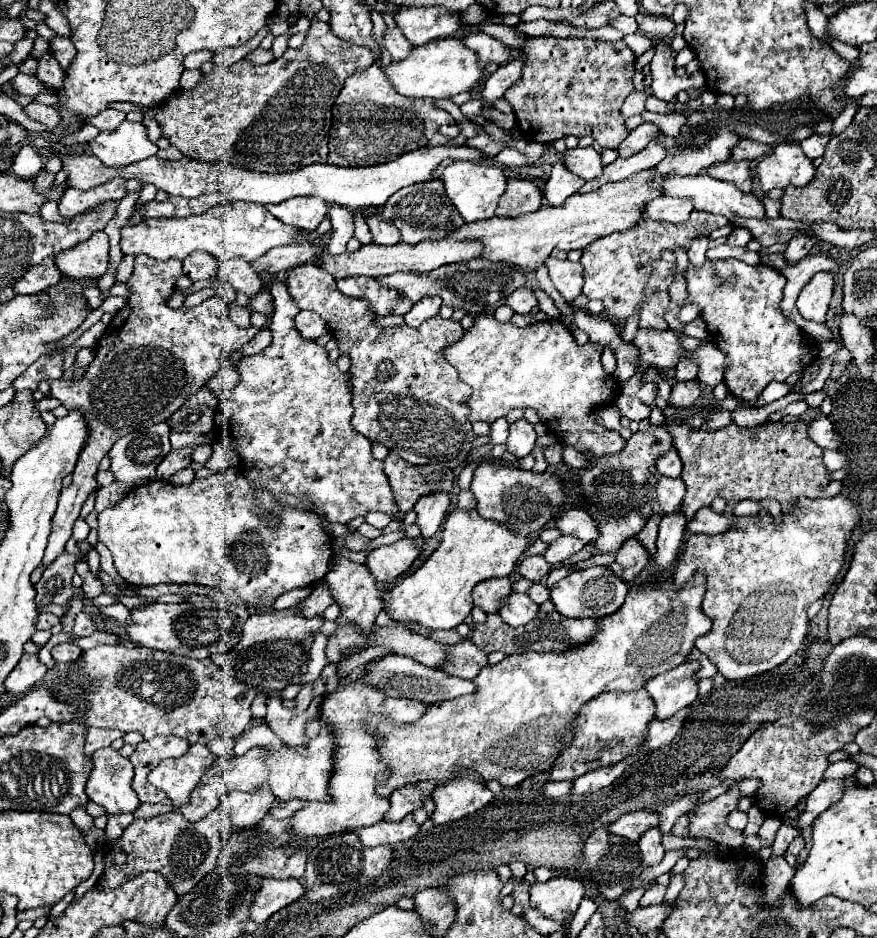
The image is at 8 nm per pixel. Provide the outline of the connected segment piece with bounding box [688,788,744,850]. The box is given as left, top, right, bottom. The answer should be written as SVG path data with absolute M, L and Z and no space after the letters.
M730 788L726 794L710 800L710 802L704 802L696 810L688 812L690 834L714 840L716 844L728 846L734 850L742 848L742 844L744 844L742 832L732 830L726 824L726 816L738 808L740 798L744 798L744 794L736 788Z

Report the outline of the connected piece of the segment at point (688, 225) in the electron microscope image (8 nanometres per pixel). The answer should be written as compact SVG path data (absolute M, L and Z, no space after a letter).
M698 212L684 224L672 224L672 222L656 222L650 218L638 220L638 224L624 232L612 232L610 236L598 238L590 246L582 250L580 264L584 266L584 288L582 292L590 300L600 300L608 314L616 318L628 318L632 312L640 310L640 328L656 328L656 330L668 330L668 324L664 320L664 310L670 302L668 292L654 294L650 300L644 298L644 286L648 282L650 274L650 262L660 258L660 252L664 248L672 250L674 246L690 246L690 242L698 234L710 234L716 228L726 226L728 220L724 216L714 216L706 212Z

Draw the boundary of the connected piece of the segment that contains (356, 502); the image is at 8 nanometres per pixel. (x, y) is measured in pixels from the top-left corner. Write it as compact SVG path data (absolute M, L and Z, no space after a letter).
M272 276L272 288L270 288L270 294L274 296L274 306L276 306L276 312L270 320L270 330L272 330L272 344L262 350L260 354L254 354L254 356L246 356L238 362L238 376L240 376L240 382L230 390L230 396L226 400L220 402L218 406L218 412L216 412L216 424L214 424L214 438L218 442L224 442L226 446L230 446L238 456L240 456L240 472L242 476L246 476L254 486L258 488L264 488L264 490L270 490L270 494L282 504L282 506L288 506L288 508L298 508L298 510L306 510L306 512L316 512L318 516L326 518L328 522L340 522L340 524L346 524L350 522L352 518L356 516L366 516L368 512L386 512L390 516L396 516L398 512L398 506L394 502L394 496L392 496L392 490L390 490L390 484L388 484L388 478L382 470L382 462L374 460L372 458L372 444L370 440L366 440L362 434L358 434L352 426L350 426L350 420L352 420L352 414L354 414L354 408L350 404L352 400L352 388L350 388L350 372L340 372L336 362L332 362L328 358L328 352L318 346L314 340L308 340L308 338L302 338L300 332L296 330L294 326L294 318L296 314L300 312L300 308L294 304L292 296L288 294L286 286L280 284L276 280L276 276Z

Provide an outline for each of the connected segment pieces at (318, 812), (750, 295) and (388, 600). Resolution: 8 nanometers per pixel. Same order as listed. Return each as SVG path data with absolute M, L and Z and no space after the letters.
M364 678L350 684L338 684L334 692L326 694L320 704L320 720L334 734L334 768L330 776L330 802L308 802L292 818L292 834L300 840L322 838L336 832L346 832L350 828L364 828L384 820L390 800L376 794L376 786L386 782L392 772L388 764L380 758L380 740L366 730L366 722L374 714L382 714L398 724L414 724L426 712L426 704L408 698L388 698L378 688L370 686Z
M734 258L718 262L706 260L700 268L688 266L686 282L686 302L700 308L700 318L706 322L710 342L726 354L724 382L732 396L754 406L772 380L784 382L816 360L816 342L804 342L804 332L780 312L786 278L778 270L766 264L748 266Z
M454 510L448 514L444 528L442 542L432 556L414 574L408 574L394 588L384 592L382 602L388 606L390 620L418 622L432 630L456 628L472 610L472 588L482 580L508 576L528 548L526 538L516 536L494 520L482 518L476 510Z

